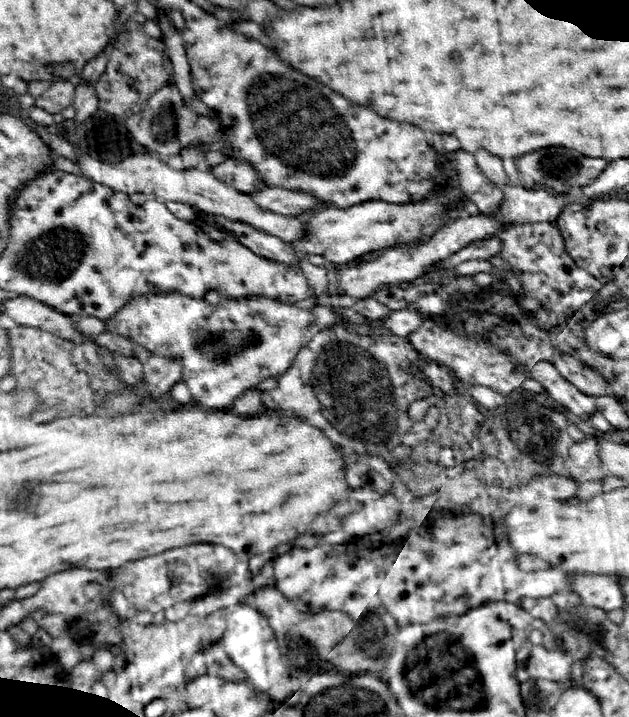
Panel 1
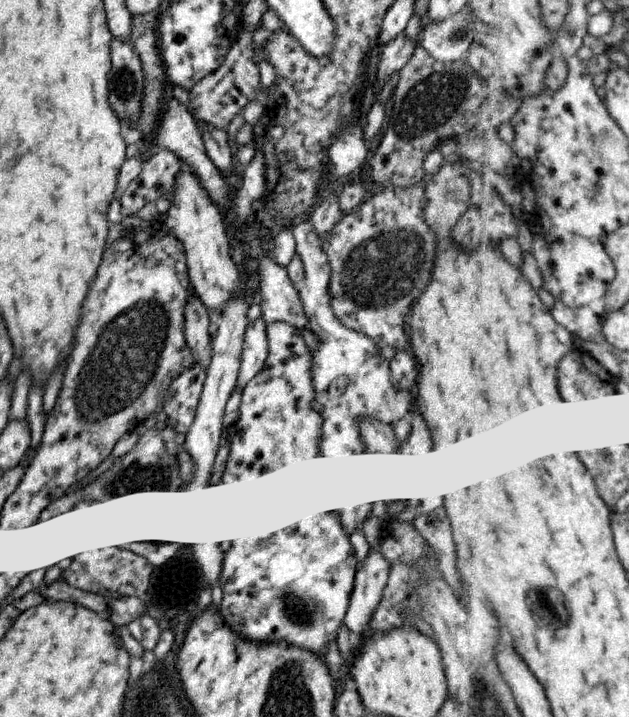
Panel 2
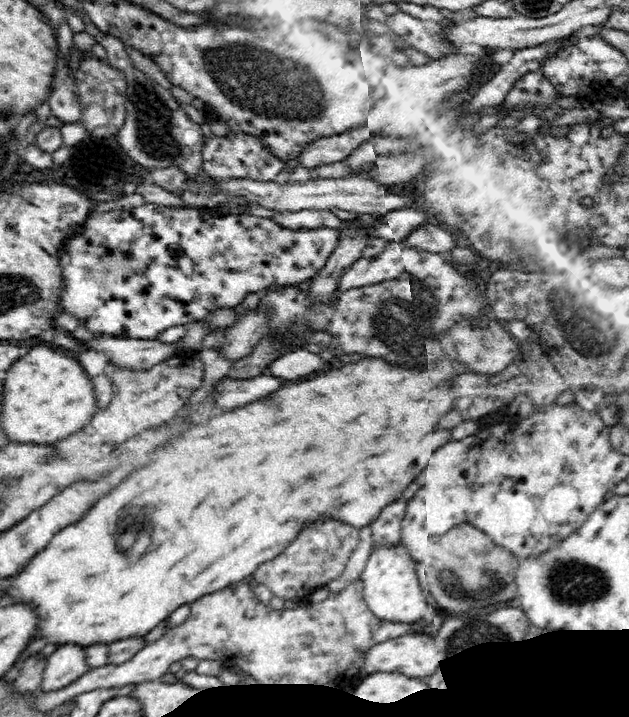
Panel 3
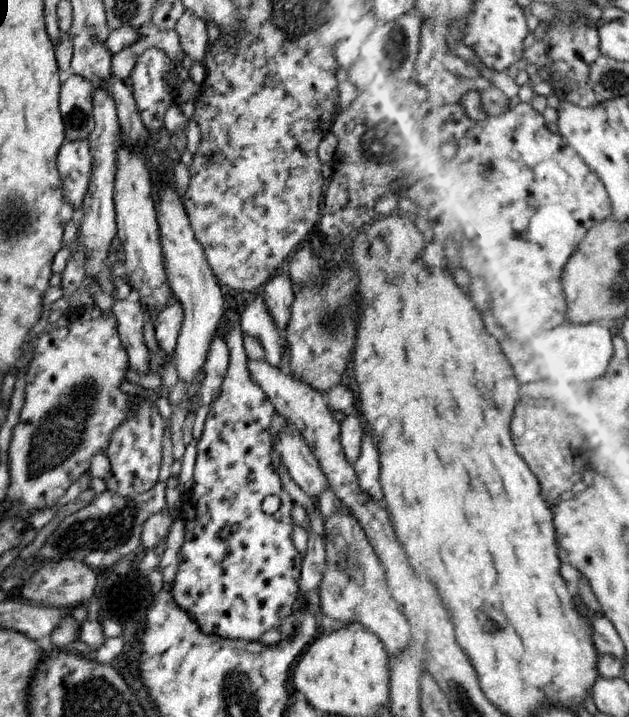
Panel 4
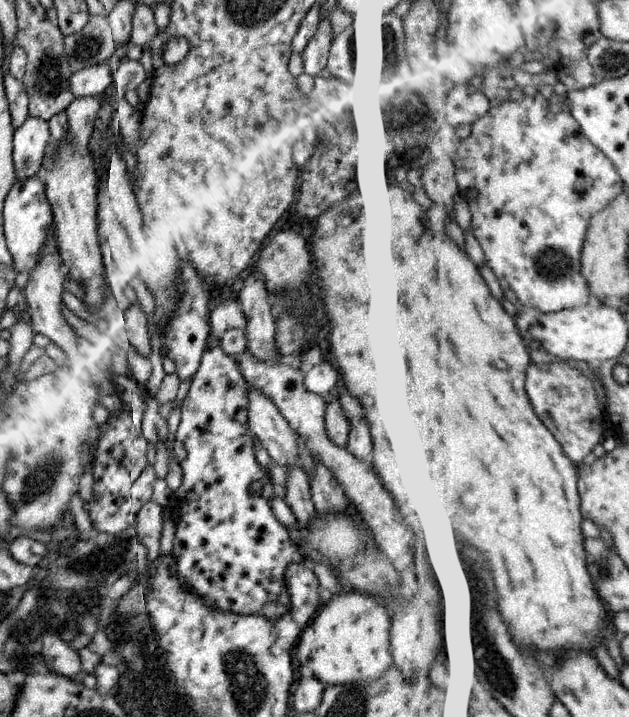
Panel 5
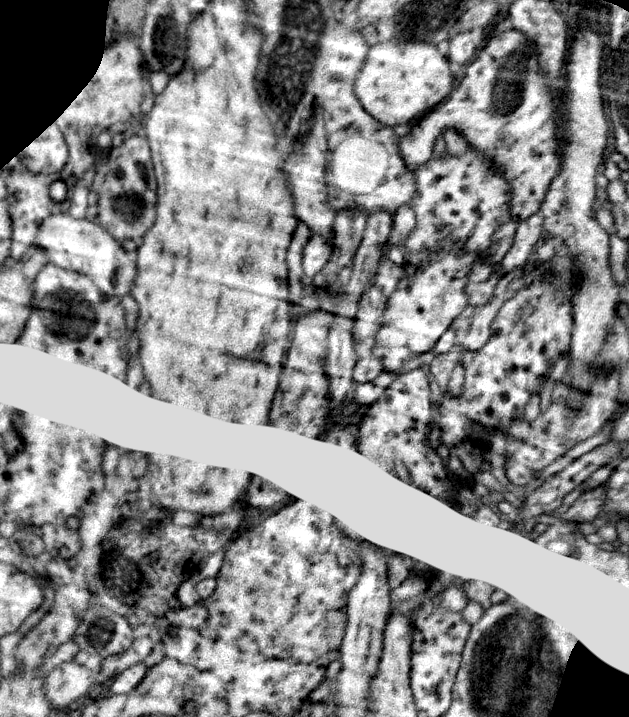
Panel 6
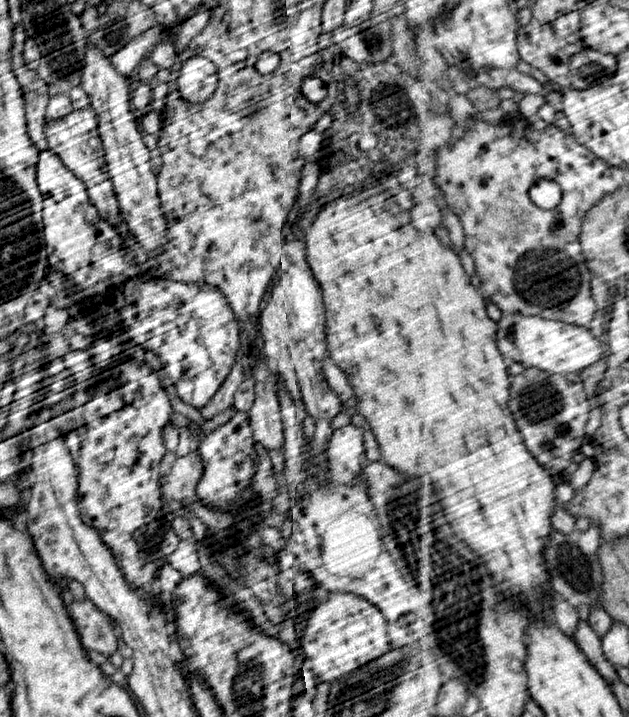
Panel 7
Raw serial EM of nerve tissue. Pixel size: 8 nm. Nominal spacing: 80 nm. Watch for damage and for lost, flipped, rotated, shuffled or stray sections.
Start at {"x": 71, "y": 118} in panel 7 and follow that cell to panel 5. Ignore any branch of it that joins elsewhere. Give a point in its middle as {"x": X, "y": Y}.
{"x": 66, "y": 168}

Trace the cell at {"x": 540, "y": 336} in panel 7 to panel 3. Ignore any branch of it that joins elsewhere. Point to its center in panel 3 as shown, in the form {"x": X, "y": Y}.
{"x": 390, "y": 591}

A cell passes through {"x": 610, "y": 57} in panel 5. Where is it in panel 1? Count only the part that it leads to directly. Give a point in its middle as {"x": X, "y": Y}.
{"x": 538, "y": 700}

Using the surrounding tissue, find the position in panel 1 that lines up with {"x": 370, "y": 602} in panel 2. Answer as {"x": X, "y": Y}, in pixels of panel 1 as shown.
{"x": 52, "y": 326}

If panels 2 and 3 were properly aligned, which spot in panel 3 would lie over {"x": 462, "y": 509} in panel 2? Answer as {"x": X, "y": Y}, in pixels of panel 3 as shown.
{"x": 218, "y": 433}

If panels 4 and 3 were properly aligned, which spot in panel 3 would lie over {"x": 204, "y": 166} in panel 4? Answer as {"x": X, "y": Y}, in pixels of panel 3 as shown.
{"x": 515, "y": 133}

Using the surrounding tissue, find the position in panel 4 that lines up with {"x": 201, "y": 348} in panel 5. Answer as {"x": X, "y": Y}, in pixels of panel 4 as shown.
{"x": 227, "y": 362}

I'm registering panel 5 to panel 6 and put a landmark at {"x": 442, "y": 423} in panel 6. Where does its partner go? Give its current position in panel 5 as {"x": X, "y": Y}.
{"x": 140, "y": 336}

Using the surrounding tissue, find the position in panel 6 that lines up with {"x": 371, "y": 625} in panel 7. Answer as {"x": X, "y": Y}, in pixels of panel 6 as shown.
{"x": 372, "y": 87}

